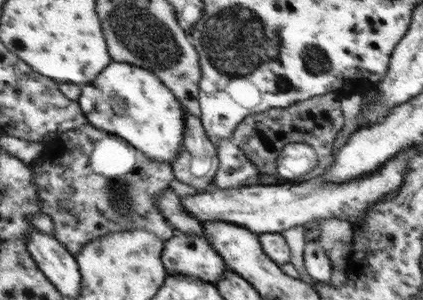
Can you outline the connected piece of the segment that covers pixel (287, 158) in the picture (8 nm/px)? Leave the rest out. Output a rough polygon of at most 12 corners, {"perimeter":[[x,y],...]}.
{"perimeter":[[288,143],[277,152],[278,175],[295,181],[319,162],[307,143]]}

